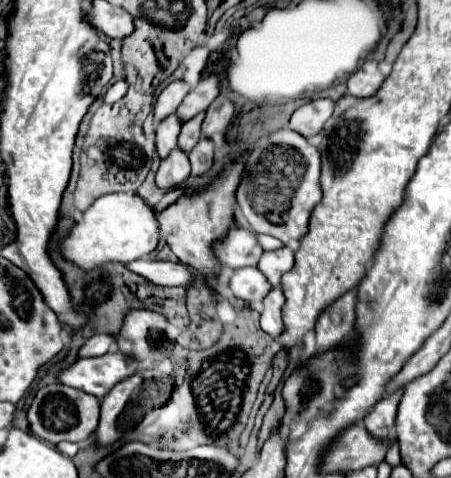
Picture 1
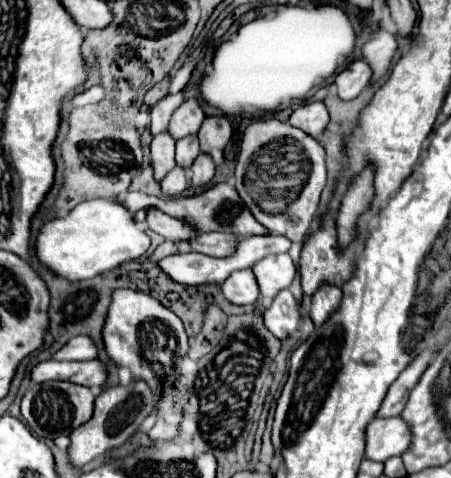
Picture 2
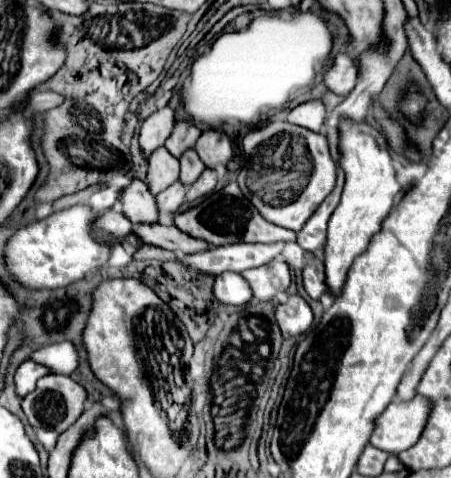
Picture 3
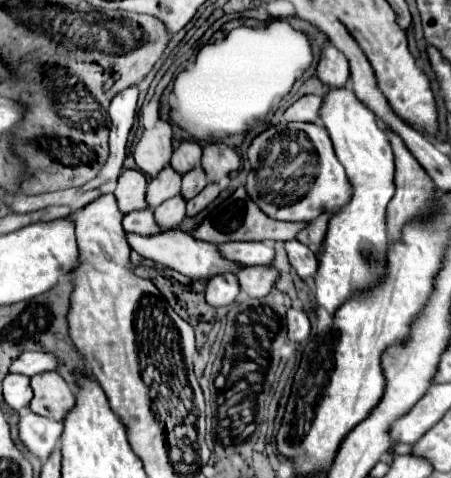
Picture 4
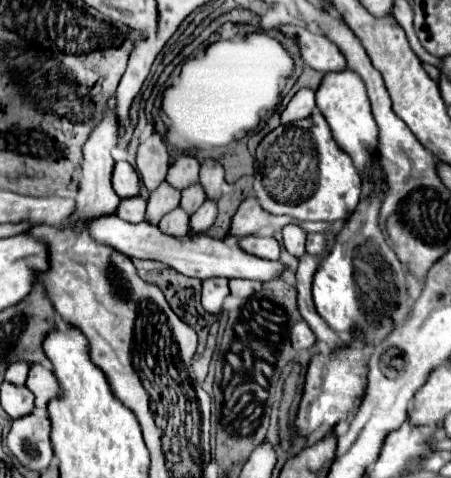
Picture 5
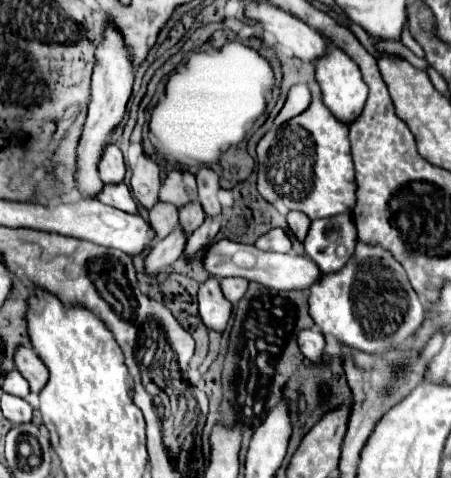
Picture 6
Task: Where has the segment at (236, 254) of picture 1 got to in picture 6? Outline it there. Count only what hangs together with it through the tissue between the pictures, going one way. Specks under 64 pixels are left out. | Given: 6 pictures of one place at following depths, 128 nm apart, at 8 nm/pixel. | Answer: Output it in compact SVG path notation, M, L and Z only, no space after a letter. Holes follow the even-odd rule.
M106 184L104 190L98 194L98 200L108 204L108 206L112 206L112 208L122 210L122 212L138 214L136 198L132 196L128 186L124 186L124 184Z

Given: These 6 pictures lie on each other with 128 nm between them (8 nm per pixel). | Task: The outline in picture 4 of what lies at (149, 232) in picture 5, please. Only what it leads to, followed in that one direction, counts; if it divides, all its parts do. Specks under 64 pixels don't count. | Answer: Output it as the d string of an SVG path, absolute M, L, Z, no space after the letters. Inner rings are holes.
M172 230L172 232L162 232L162 234L154 234L154 236L136 236L136 234L126 234L128 244L132 250L136 250L138 254L142 254L144 258L150 258L154 262L160 262L168 268L176 268L176 272L184 274L184 276L192 276L192 278L212 278L212 270L216 270L218 274L224 272L234 272L238 270L236 264L232 264L230 260L224 260L218 252L218 248L210 242L202 242L192 238L190 234L182 232L182 230Z

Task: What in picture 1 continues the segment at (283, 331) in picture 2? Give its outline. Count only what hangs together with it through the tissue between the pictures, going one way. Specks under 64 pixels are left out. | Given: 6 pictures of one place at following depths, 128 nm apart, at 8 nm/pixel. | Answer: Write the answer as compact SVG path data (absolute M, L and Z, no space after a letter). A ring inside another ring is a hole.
M280 288L270 290L268 296L264 298L264 310L262 310L262 316L260 316L260 326L272 338L280 336L282 330L284 330L282 304L284 304L284 294L282 294Z

